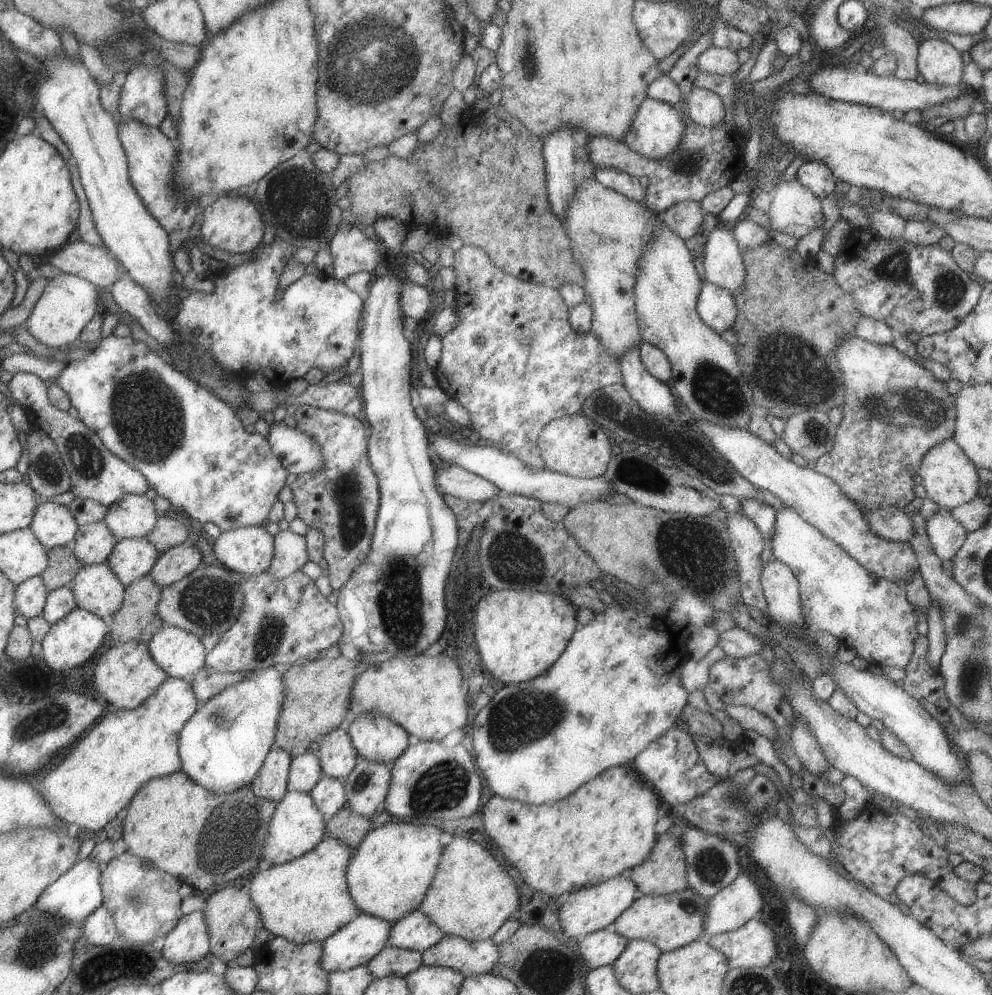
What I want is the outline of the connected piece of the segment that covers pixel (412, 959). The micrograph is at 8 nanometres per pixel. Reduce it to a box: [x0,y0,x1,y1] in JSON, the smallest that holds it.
[367,946,423,978]

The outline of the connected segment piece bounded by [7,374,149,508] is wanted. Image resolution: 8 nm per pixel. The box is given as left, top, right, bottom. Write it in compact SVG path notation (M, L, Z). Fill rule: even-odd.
M13 374L9 378L7 388L9 388L11 398L27 414L31 430L45 432L53 440L53 444L57 446L61 460L71 476L71 492L75 498L95 500L95 502L109 508L111 504L117 504L125 494L143 496L147 492L147 488L149 488L147 478L139 470L135 470L131 464L127 464L125 460L121 460L113 452L109 452L105 448L105 444L101 442L99 434L95 434L79 418L71 418L67 412L61 412L59 408L51 406L49 394L47 394L47 384L39 376Z

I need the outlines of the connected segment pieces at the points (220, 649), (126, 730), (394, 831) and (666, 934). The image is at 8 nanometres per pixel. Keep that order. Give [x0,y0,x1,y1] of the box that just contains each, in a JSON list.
[[205,570,343,674],[31,678,197,834],[347,822,443,924],[611,888,709,952]]

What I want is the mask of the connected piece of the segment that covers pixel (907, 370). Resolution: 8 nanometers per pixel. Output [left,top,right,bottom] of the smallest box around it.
[815,336,955,512]

